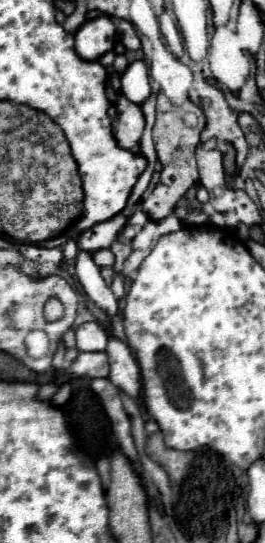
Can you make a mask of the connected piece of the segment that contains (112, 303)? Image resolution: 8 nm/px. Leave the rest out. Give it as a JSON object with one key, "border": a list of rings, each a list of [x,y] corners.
{"border":[[[80,251],[76,255],[76,275],[84,289],[84,293],[110,317],[118,313],[118,299],[110,291],[110,287],[104,283],[100,275],[100,267],[92,261],[92,255],[88,251]]]}

